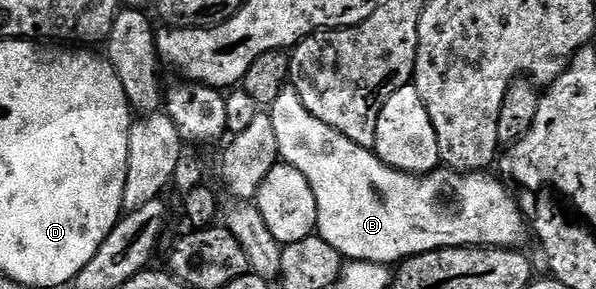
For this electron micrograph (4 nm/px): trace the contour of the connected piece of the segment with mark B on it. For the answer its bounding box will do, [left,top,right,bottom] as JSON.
[270,84,530,264]

